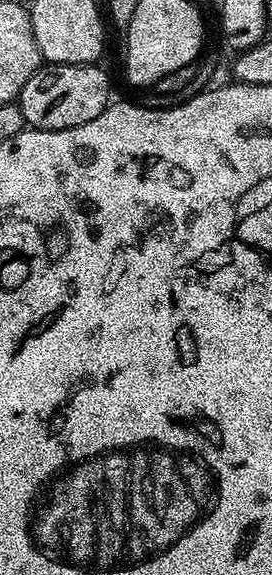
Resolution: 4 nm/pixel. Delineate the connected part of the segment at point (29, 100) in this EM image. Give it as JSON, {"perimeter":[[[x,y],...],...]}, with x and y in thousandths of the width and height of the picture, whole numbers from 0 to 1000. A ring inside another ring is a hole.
{"perimeter":[[[360,110],[147,115],[70,158],[63,179],[88,217],[147,230],[206,230],[342,212],[342,205],[382,195],[415,174],[408,139],[390,122],[364,117]]]}

